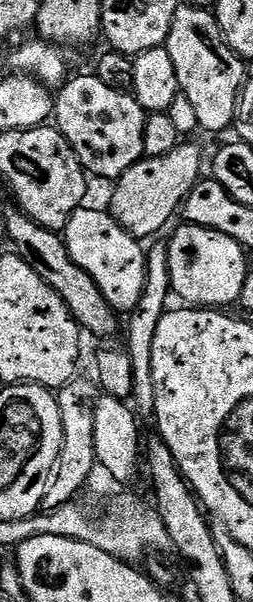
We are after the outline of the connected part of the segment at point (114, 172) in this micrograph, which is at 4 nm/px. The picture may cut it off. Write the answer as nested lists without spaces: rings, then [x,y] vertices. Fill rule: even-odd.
[[[96,74],[72,78],[70,77],[58,89],[54,97],[54,123],[71,144],[72,150],[75,151],[77,159],[88,175],[107,178],[110,182],[116,181],[144,157],[143,136],[147,112],[128,91],[116,92],[107,84],[103,84]]]

